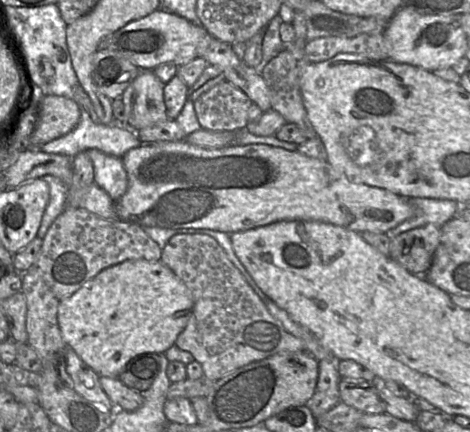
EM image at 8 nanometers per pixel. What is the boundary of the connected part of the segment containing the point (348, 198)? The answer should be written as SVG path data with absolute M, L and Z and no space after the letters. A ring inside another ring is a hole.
M185 140L157 141L142 143L140 146L126 152L121 159L127 172L128 188L125 194L119 200L115 201L117 218L125 222L138 224L141 227L210 229L230 234L280 221L321 221L342 226L356 231L359 234L364 231L386 233L415 214L414 207L406 198L383 188L353 182L327 160L308 157L298 152L298 150L289 151L264 144L234 145L219 149L208 149L190 144Z

